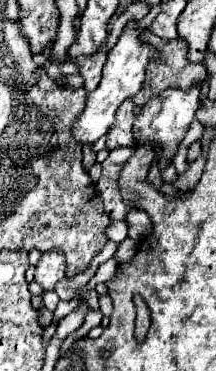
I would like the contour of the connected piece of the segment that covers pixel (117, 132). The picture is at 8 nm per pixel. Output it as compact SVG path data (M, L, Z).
M127 100L123 102L123 106L119 106L117 114L115 114L115 122L109 128L107 134L107 150L115 150L121 146L131 146L133 144L133 102Z

